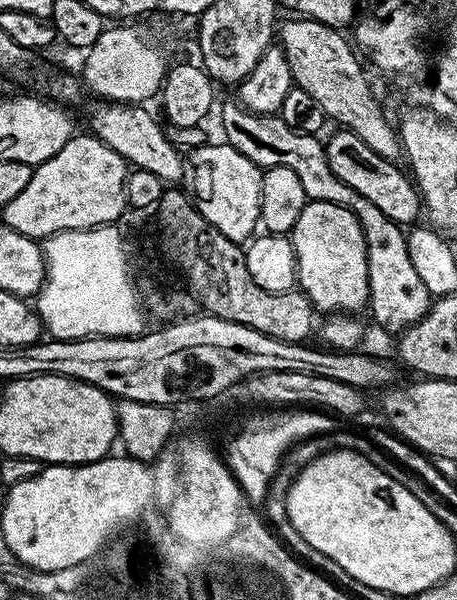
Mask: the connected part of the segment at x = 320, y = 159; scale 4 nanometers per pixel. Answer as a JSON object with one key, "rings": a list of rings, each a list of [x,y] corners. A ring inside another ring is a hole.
{"rings":[[[232,103],[221,112],[221,124],[225,127],[224,139],[232,148],[239,150],[247,158],[251,158],[251,162],[255,162],[257,167],[262,170],[275,166],[287,166],[291,170],[295,170],[295,174],[299,174],[299,182],[303,182],[303,190],[309,200],[322,200],[338,204],[351,209],[357,215],[357,220],[365,230],[365,241],[369,247],[369,303],[367,308],[368,311],[373,311],[374,322],[394,334],[400,334],[412,324],[418,324],[430,310],[431,293],[423,284],[423,278],[419,278],[414,263],[411,262],[409,242],[402,225],[387,218],[387,214],[383,214],[383,210],[379,210],[379,206],[375,206],[375,202],[367,202],[367,198],[363,198],[363,194],[351,190],[351,186],[347,186],[347,182],[335,178],[335,170],[331,170],[325,157],[325,144],[317,136],[304,136],[301,132],[291,130],[291,126],[287,126],[287,122],[283,122],[280,115],[259,116],[256,112],[249,112],[246,108],[241,107],[240,103]]]}

